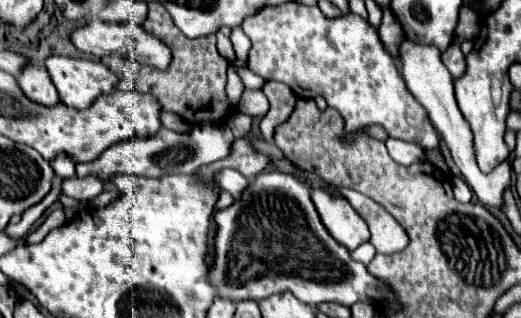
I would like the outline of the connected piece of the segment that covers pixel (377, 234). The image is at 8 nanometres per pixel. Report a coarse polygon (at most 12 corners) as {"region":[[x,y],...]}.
{"region":[[335,187],[363,217],[377,253],[407,247],[407,233],[381,205]]}

